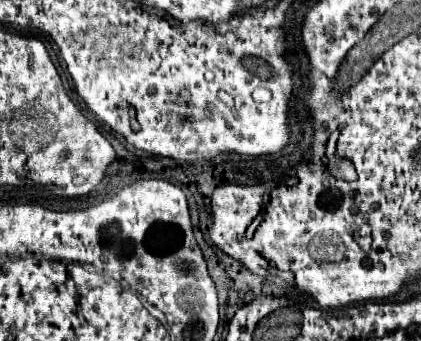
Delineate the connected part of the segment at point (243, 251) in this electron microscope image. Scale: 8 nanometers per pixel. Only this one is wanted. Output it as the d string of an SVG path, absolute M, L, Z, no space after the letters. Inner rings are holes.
M220 185L220 187L216 187L216 191L212 195L214 221L208 229L210 241L220 251L224 251L226 255L238 259L240 263L246 265L246 269L250 269L256 275L258 275L258 253L252 251L252 241L246 237L246 229L250 227L254 217L260 213L262 197L264 197L264 187L240 187L240 185Z

